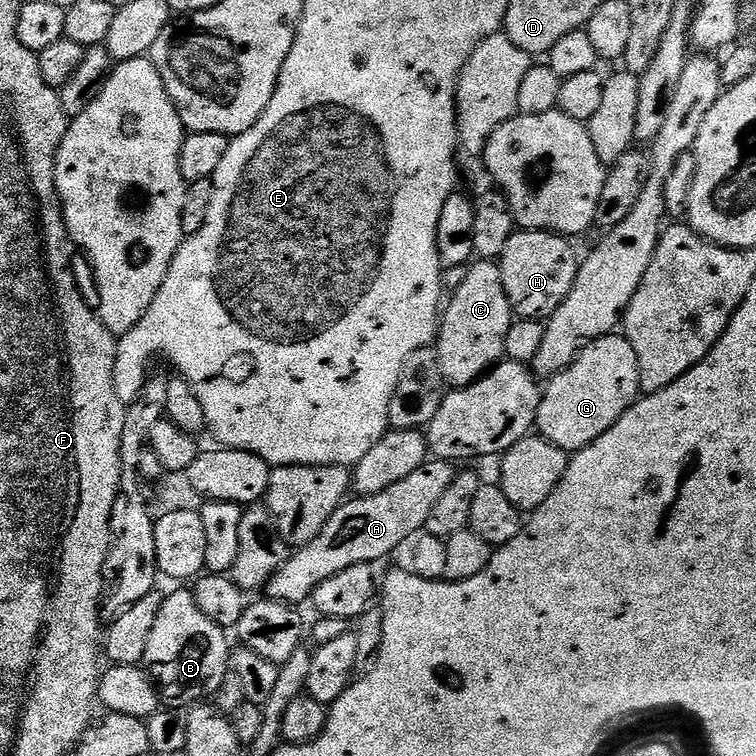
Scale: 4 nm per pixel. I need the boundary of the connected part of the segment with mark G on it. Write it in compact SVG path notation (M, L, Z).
M613 334L586 345L576 361L543 385L535 427L563 452L575 454L590 446L636 403L640 391L638 358L623 335Z

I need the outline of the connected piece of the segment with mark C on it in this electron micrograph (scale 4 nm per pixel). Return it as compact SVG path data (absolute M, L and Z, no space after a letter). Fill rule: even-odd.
M476 260L466 274L466 282L451 293L443 309L434 347L442 366L445 385L468 388L493 366L505 359L506 334L514 323L514 313L502 286L499 263Z

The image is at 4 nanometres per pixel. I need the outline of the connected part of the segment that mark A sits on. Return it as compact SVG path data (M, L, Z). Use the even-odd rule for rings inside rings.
M429 458L414 470L414 474L402 478L402 482L394 482L390 490L382 490L382 494L373 496L356 496L341 504L330 522L322 526L318 538L295 549L282 570L270 578L267 599L300 606L303 600L305 603L311 597L314 589L326 582L326 578L334 578L334 574L342 574L342 570L350 570L350 566L375 565L376 560L390 555L395 548L404 543L407 545L413 537L424 532L426 518L434 514L434 506L438 506L450 482L454 482L457 471L457 465L451 460Z

